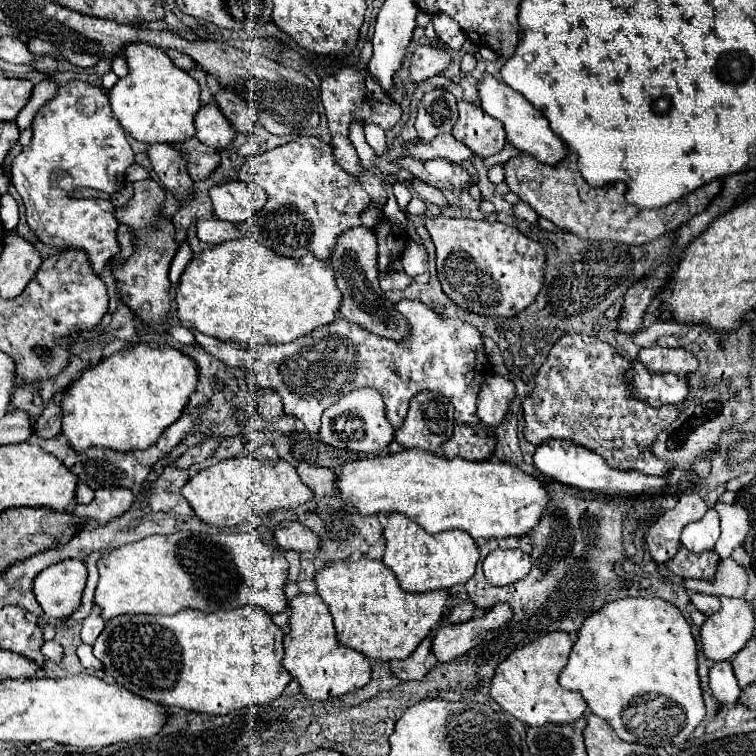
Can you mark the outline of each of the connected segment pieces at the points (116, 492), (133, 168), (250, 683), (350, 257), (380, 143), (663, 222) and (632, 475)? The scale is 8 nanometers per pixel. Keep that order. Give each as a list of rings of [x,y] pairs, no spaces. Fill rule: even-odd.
[[[103,488],[95,492],[95,500],[91,504],[77,504],[75,516],[93,520],[97,524],[107,524],[127,512],[133,502],[135,496],[125,488]]]
[[[131,164],[129,170],[127,170],[127,180],[129,182],[139,182],[139,180],[145,180],[149,178],[149,172],[145,168],[141,168],[139,164]]]
[[[253,604],[237,610],[219,610],[209,614],[185,608],[171,616],[117,616],[107,622],[105,630],[93,646],[93,654],[97,660],[101,660],[105,674],[129,692],[145,700],[153,700],[161,706],[177,706],[199,714],[225,716],[251,704],[269,704],[277,700],[285,686],[291,682],[289,672],[281,664],[283,632],[271,622],[267,612]]]
[[[365,226],[345,230],[337,238],[337,244],[335,244],[335,250],[331,256],[331,264],[335,270],[337,288],[343,294],[341,306],[339,306],[339,312],[343,314],[343,318],[347,318],[349,322],[359,324],[365,330],[379,334],[383,338],[403,340],[403,336],[409,332],[409,326],[407,326],[407,320],[399,312],[395,312],[393,302],[389,302],[385,292],[379,288],[377,242],[375,242],[373,230],[369,230]]]
[[[365,122],[365,138],[367,138],[367,144],[377,152],[377,154],[383,154],[387,150],[385,146],[385,130],[373,122]]]
[[[567,152],[567,156],[555,166],[547,166],[535,160],[533,156],[519,154],[517,158],[511,158],[509,162],[505,162],[503,170],[505,170],[505,182],[509,190],[517,194],[525,204],[529,204],[541,218],[547,218],[559,228],[575,236],[587,238],[587,240],[613,240],[613,242],[623,242],[631,246],[651,242],[667,232],[677,230],[681,224],[691,220],[695,214],[703,212],[705,206],[721,190],[721,180],[713,180],[663,208],[639,210],[625,202],[623,198],[625,184],[613,182],[603,188],[593,188],[587,182],[583,182],[583,176],[577,170],[575,152]]]
[[[569,440],[543,442],[541,446],[537,446],[537,450],[533,454],[533,462],[541,474],[553,478],[555,482],[565,484],[565,486],[573,486],[573,488],[579,488],[585,492],[593,492],[593,494],[639,496],[647,490],[659,492],[669,484],[665,476],[645,476],[645,474],[635,472],[635,470],[611,470],[599,454],[595,454],[587,448],[581,448],[579,444],[573,444]]]

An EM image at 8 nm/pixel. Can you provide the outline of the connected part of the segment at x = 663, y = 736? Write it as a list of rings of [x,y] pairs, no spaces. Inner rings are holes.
[[[653,596],[615,600],[605,604],[593,616],[587,616],[577,632],[577,642],[559,676],[559,684],[565,690],[579,692],[589,704],[589,710],[607,720],[625,742],[663,748],[681,746],[705,716],[697,676],[697,644],[691,626],[679,608]]]

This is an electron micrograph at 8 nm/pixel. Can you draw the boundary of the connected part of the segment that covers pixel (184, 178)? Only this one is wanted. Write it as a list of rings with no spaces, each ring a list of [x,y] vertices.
[[[153,144],[147,150],[149,160],[153,164],[153,170],[157,172],[159,180],[169,188],[177,198],[187,200],[193,180],[187,172],[187,160],[185,154],[173,148],[171,144]]]

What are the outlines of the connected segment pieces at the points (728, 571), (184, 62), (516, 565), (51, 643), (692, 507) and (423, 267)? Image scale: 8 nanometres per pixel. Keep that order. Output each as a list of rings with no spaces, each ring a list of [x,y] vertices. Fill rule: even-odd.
[[[725,558],[725,564],[717,566],[715,580],[685,580],[685,588],[693,592],[705,592],[715,596],[745,596],[747,588],[747,574],[741,564],[737,564],[733,558]]]
[[[167,50],[167,56],[173,60],[173,64],[175,66],[179,66],[179,68],[183,68],[183,70],[191,70],[191,68],[197,68],[195,64],[193,64],[193,58],[191,56],[187,56],[187,54],[183,54],[183,52],[179,52],[179,50]]]
[[[493,550],[485,562],[483,572],[489,584],[493,586],[505,586],[521,580],[525,574],[529,574],[531,560],[529,554],[521,550]]]
[[[47,640],[47,642],[43,642],[43,646],[41,646],[41,654],[43,654],[45,658],[49,658],[49,660],[59,660],[59,658],[63,656],[63,650],[61,650],[61,646],[59,646],[55,640]]]
[[[697,492],[681,494],[677,498],[677,504],[669,508],[649,530],[647,534],[647,546],[651,556],[657,562],[667,562],[675,556],[679,546],[683,526],[697,520],[701,520],[707,512],[707,506]]]
[[[413,240],[407,242],[401,262],[403,262],[403,270],[407,276],[417,276],[417,274],[427,272],[427,252],[423,246],[415,244]]]

